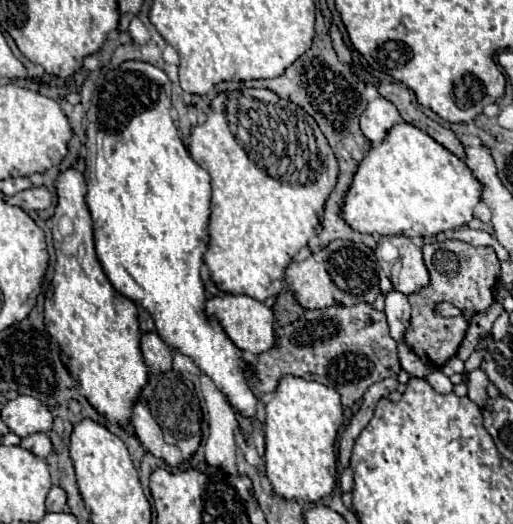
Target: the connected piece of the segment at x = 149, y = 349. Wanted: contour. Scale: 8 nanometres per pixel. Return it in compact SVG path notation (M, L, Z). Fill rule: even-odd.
M156 332L142 334L140 348L152 372L168 372L172 368L172 350L162 342L162 338Z

